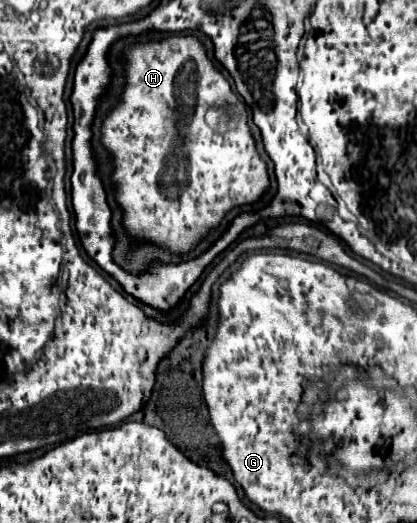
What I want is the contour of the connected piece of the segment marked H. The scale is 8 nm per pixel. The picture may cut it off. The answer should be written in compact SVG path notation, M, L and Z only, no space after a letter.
M171 36L161 42L147 42L147 44L137 44L131 46L125 52L127 58L127 86L121 104L113 108L113 112L105 118L103 122L103 138L101 142L109 152L115 156L115 172L113 172L113 182L117 184L117 202L123 208L123 224L131 232L131 236L151 240L155 244L167 246L171 252L187 252L191 250L211 228L215 228L225 212L229 212L235 206L241 204L251 204L259 200L259 196L269 188L269 174L267 174L267 164L259 158L255 150L255 142L251 138L249 126L247 126L247 108L245 102L231 90L229 82L225 76L211 64L211 60L205 54L205 48L201 42L193 36Z

